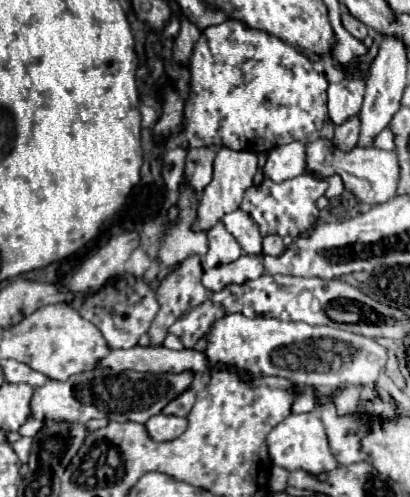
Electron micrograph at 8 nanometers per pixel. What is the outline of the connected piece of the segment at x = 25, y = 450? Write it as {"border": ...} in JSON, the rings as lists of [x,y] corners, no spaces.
{"border":[[[22,437],[20,440],[18,440],[18,442],[13,444],[13,449],[15,450],[22,464],[28,462],[32,442],[33,442],[33,438]]]}

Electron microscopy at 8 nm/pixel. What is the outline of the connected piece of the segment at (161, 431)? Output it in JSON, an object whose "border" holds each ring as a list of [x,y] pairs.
{"border":[[[156,414],[146,422],[148,434],[156,442],[166,442],[178,438],[188,426],[188,420],[182,416],[166,416],[166,414]]]}

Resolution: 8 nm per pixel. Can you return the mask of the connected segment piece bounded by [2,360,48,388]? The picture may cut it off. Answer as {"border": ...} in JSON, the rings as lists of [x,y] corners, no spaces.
{"border":[[[4,360],[4,378],[6,382],[26,382],[30,386],[44,386],[48,378],[36,370],[32,370],[28,364],[22,364],[18,360]]]}

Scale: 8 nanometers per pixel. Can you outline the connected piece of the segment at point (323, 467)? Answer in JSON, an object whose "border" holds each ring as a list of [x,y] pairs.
{"border":[[[312,412],[290,414],[288,418],[284,418],[276,428],[272,428],[272,432],[266,438],[266,444],[268,444],[272,464],[282,466],[286,470],[306,470],[306,472],[312,472],[312,474],[316,474],[318,478],[324,480],[326,472],[338,468],[336,458],[332,456],[330,446],[328,446],[324,424]]]}

